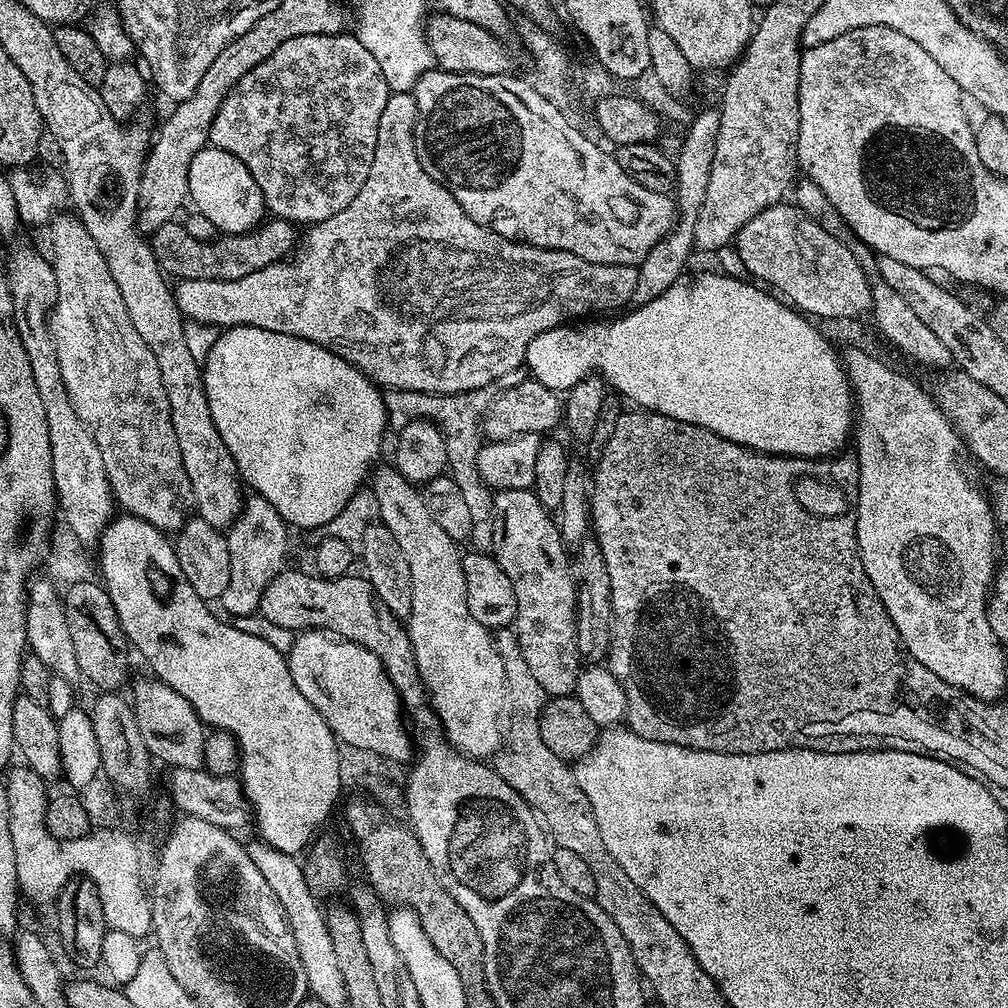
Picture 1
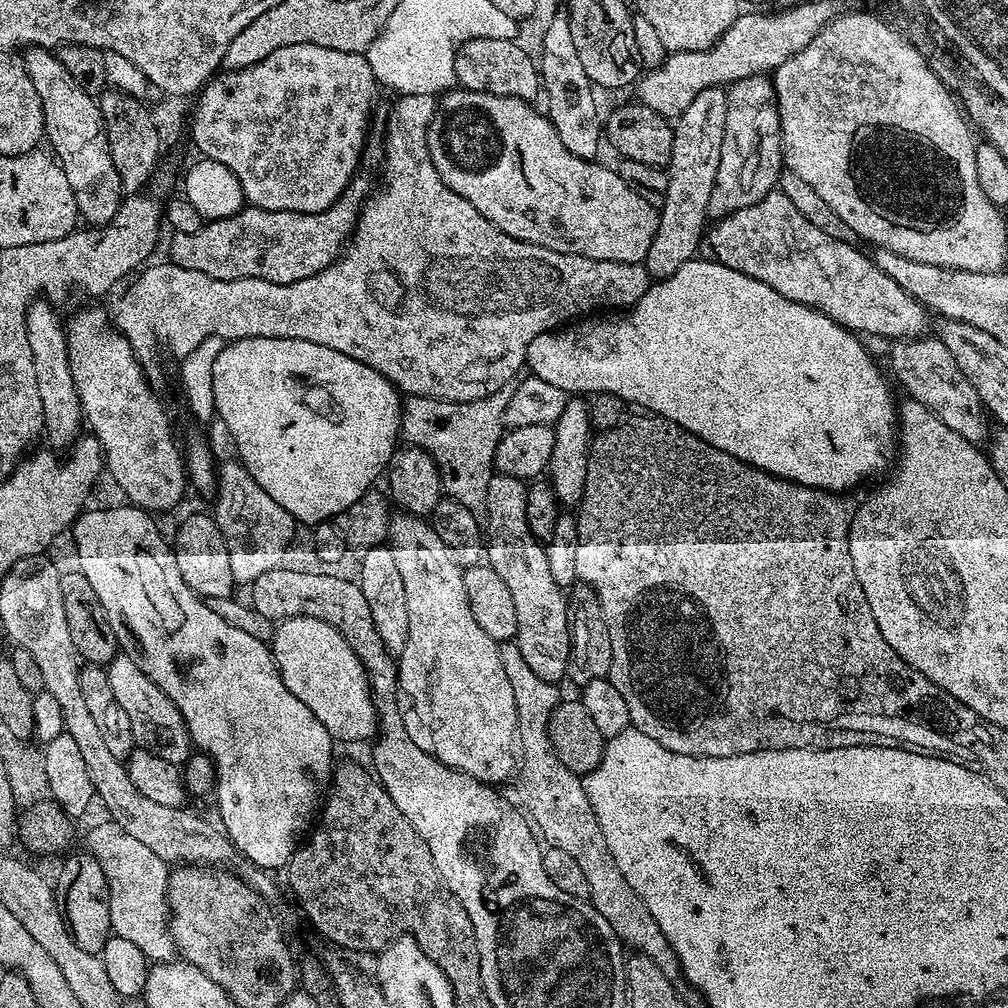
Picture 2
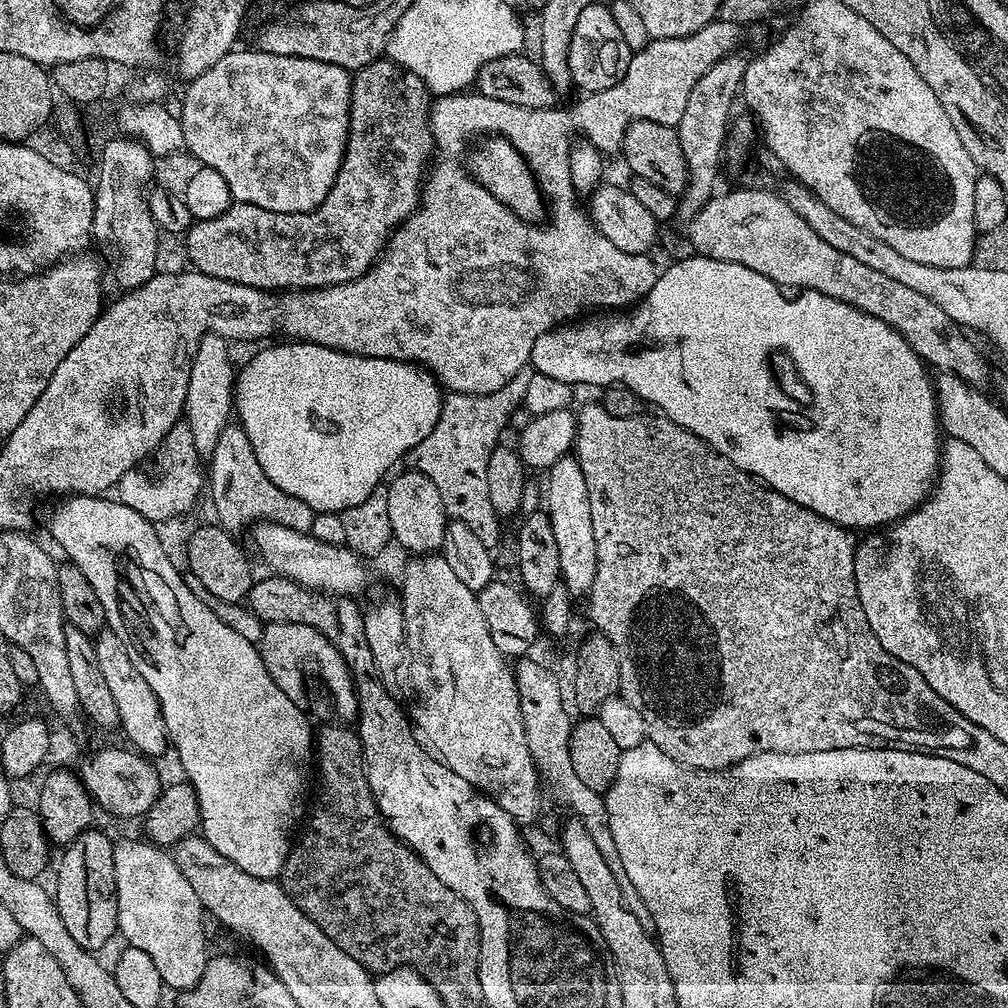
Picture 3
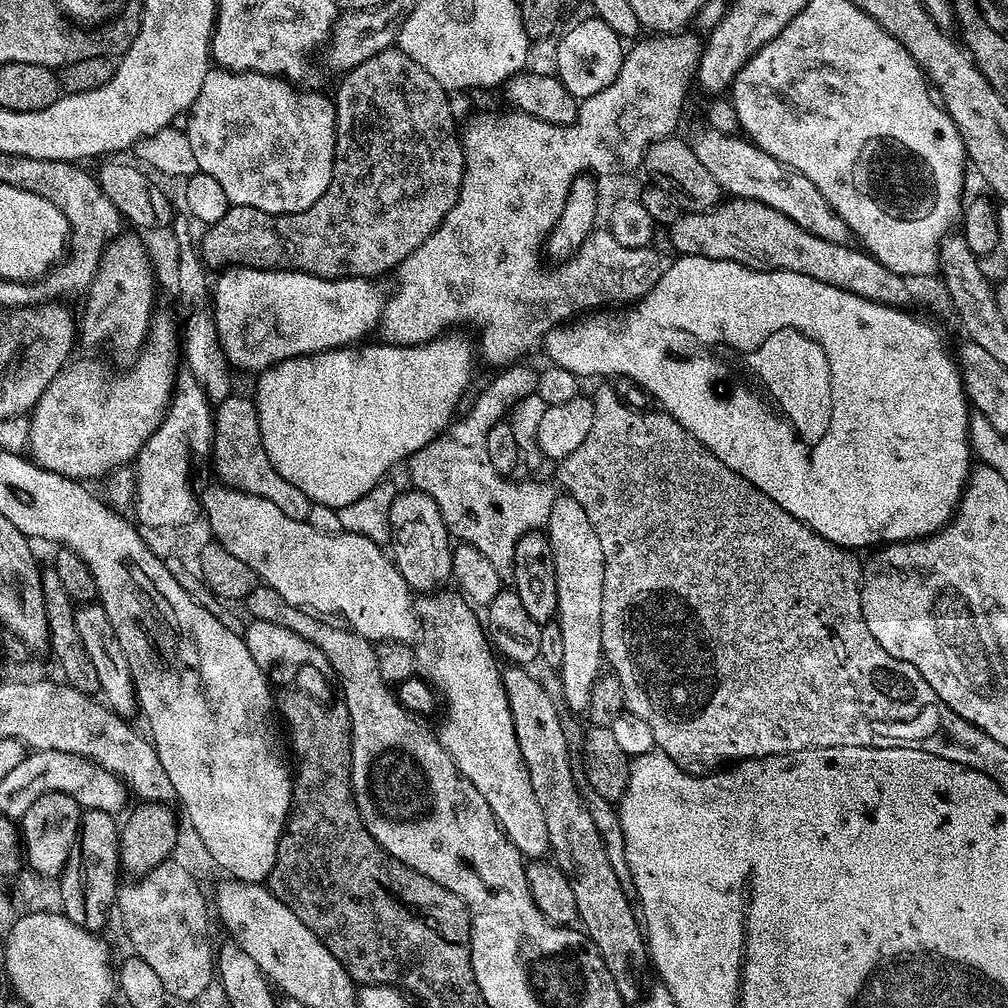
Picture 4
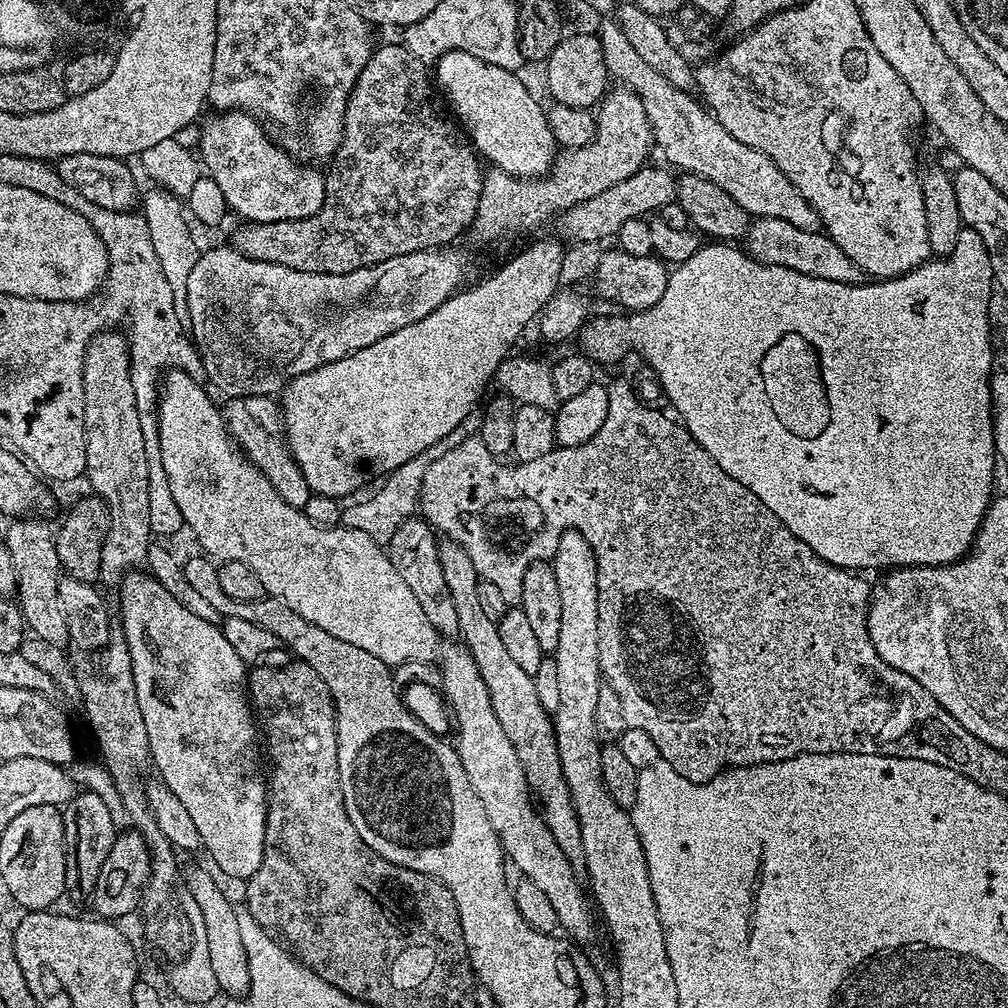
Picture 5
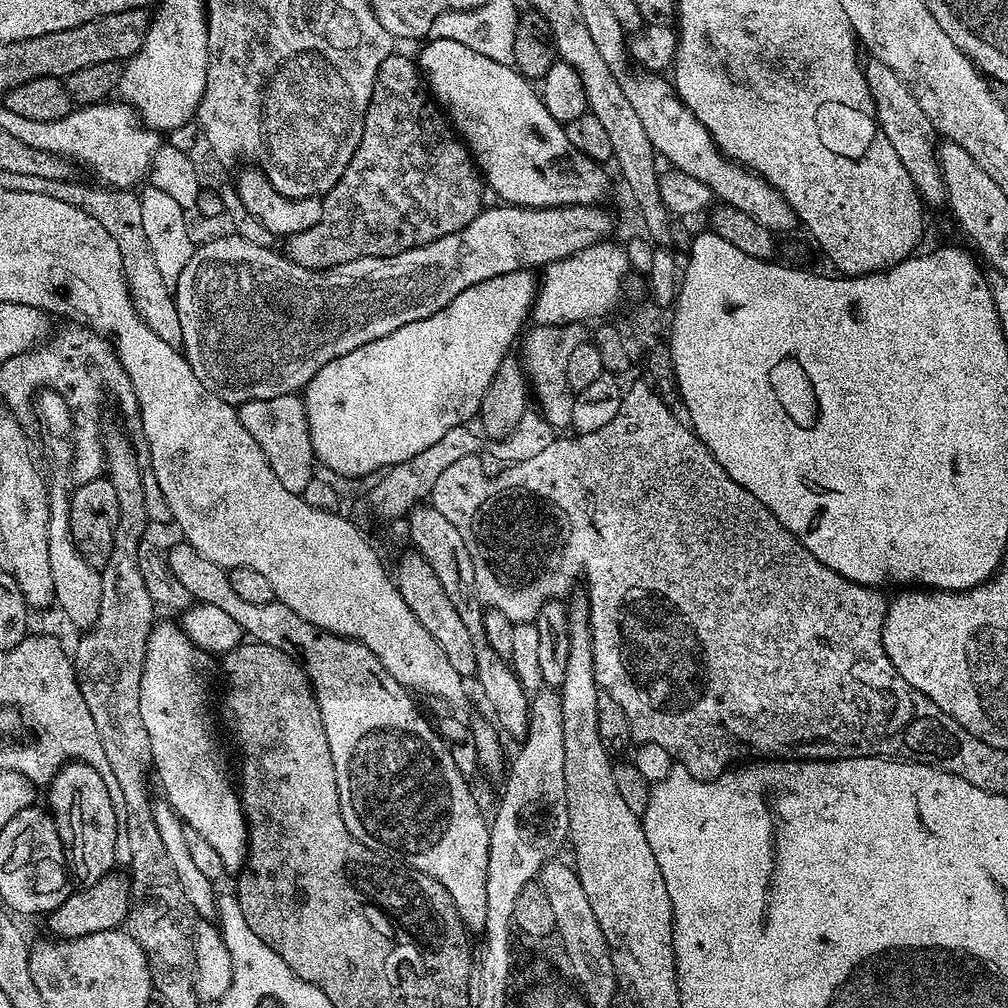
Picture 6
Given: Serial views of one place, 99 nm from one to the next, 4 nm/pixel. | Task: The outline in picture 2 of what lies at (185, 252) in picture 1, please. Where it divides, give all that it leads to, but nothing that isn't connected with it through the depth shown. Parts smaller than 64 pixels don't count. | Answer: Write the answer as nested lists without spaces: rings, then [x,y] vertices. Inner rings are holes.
[[[357,174],[348,183],[343,194],[325,212],[279,212],[245,206],[232,216],[207,221],[204,227],[194,234],[172,232],[170,236],[172,241],[168,244],[168,252],[172,255],[169,256],[171,263],[186,270],[198,270],[198,274],[210,274],[210,278],[219,280],[254,278],[279,284],[302,282],[302,278],[310,278],[340,259],[346,245],[352,239],[353,232],[356,231],[360,209],[363,208],[364,201],[368,199],[373,188],[374,185],[363,174]]]

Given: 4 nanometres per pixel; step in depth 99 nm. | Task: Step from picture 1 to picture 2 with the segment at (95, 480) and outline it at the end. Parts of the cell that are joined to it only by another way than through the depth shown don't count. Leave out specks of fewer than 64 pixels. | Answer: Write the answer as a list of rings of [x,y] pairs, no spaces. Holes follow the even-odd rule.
[[[37,298],[32,301],[27,310],[26,336],[29,339],[31,353],[34,354],[38,394],[42,397],[45,439],[48,438],[53,449],[66,450],[79,439],[84,419],[80,396],[77,394],[73,374],[69,368],[67,333],[53,308],[53,303],[47,299]]]

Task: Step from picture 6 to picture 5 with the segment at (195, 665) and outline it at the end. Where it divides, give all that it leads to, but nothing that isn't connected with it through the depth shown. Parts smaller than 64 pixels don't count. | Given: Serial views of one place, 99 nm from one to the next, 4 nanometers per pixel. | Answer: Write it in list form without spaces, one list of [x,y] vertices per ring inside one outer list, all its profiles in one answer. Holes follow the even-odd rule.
[[[128,574],[123,577],[124,585],[120,588],[120,612],[124,622],[122,638],[128,643],[132,669],[134,670],[135,690],[138,694],[138,706],[142,710],[142,718],[146,722],[146,734],[150,738],[150,754],[154,768],[160,771],[159,779],[186,806],[186,811],[198,826],[198,834],[203,851],[212,855],[212,860],[228,876],[233,876],[239,882],[247,881],[262,866],[264,853],[264,835],[266,834],[266,814],[268,813],[268,786],[265,777],[260,776],[260,768],[256,765],[256,740],[258,744],[258,724],[254,719],[254,709],[248,699],[248,672],[242,658],[234,654],[234,646],[226,642],[226,634],[220,624],[211,624],[203,618],[190,613],[181,602],[170,594],[155,577],[149,574]]]

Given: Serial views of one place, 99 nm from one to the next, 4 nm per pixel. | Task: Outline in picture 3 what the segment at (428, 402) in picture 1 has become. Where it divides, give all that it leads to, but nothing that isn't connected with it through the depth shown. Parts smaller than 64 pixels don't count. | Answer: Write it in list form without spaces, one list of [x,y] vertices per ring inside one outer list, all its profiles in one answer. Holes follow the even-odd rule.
[[[529,364],[518,370],[501,389],[486,395],[447,393],[441,401],[434,430],[430,430],[418,446],[409,450],[406,457],[409,469],[426,474],[426,478],[438,486],[442,506],[449,517],[466,522],[466,526],[470,526],[470,530],[474,530],[474,534],[478,534],[478,538],[489,546],[496,546],[500,540],[501,521],[494,506],[490,506],[490,494],[486,490],[486,462],[492,447],[503,437],[501,434],[509,425],[513,413],[521,407],[534,372]]]

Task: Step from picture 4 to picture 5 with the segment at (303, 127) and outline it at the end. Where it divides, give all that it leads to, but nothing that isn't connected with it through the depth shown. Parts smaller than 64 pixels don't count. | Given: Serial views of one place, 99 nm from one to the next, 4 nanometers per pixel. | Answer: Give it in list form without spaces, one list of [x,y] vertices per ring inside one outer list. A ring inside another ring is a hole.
[[[224,110],[219,114],[212,114],[200,132],[199,159],[206,169],[207,175],[214,182],[218,182],[222,195],[226,198],[229,209],[240,215],[244,222],[261,224],[262,222],[282,222],[283,220],[301,220],[310,218],[324,204],[324,177],[319,167],[305,166],[289,156],[279,144],[275,143],[271,135],[268,136],[265,125],[251,112],[243,110]]]

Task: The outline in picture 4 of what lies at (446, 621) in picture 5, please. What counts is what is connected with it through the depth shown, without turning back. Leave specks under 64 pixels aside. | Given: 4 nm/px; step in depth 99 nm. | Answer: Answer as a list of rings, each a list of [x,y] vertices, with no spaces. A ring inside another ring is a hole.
[[[419,490],[401,491],[390,506],[390,559],[408,587],[416,594],[431,594],[449,583],[452,574],[450,533],[442,522],[438,506]]]

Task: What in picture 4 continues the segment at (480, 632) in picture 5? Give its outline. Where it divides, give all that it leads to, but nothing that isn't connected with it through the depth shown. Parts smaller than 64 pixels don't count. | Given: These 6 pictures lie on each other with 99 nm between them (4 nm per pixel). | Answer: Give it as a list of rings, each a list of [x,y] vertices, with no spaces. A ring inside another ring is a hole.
[[[524,666],[505,667],[502,681],[508,695],[514,734],[518,738],[518,750],[522,750],[522,762],[526,762],[526,774],[530,774],[530,786],[534,789],[534,802],[538,802],[542,809],[542,818],[546,818],[550,856],[556,867],[561,868],[566,874],[570,890],[574,890],[574,902],[578,902],[578,920],[583,931],[594,942],[594,946],[598,946],[598,954],[602,954],[602,962],[606,962],[606,970],[614,978],[620,996],[626,1002],[632,1002],[642,992],[642,987],[640,988],[639,982],[636,981],[636,971],[646,964],[646,937],[642,931],[642,924],[634,911],[629,893],[618,882],[614,866],[610,866],[610,858],[598,834],[598,826],[594,826],[594,818],[590,818],[585,797],[582,792],[580,796],[580,790],[572,778],[572,764],[568,758],[568,736],[564,733],[560,712],[556,709],[551,694],[528,672],[531,671]]]

